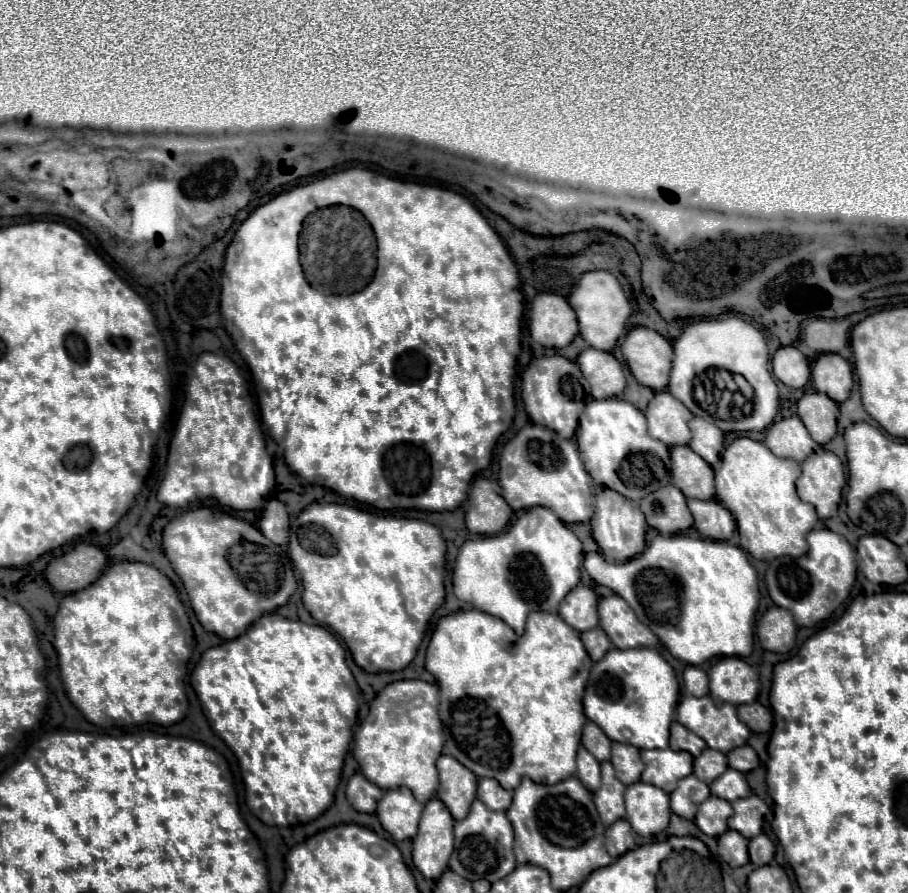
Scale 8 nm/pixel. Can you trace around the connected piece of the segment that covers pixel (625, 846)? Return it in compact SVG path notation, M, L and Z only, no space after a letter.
M617 819L613 825L607 827L607 831L605 831L605 849L613 859L621 857L621 853L625 853L633 847L635 847L633 829L625 819Z

